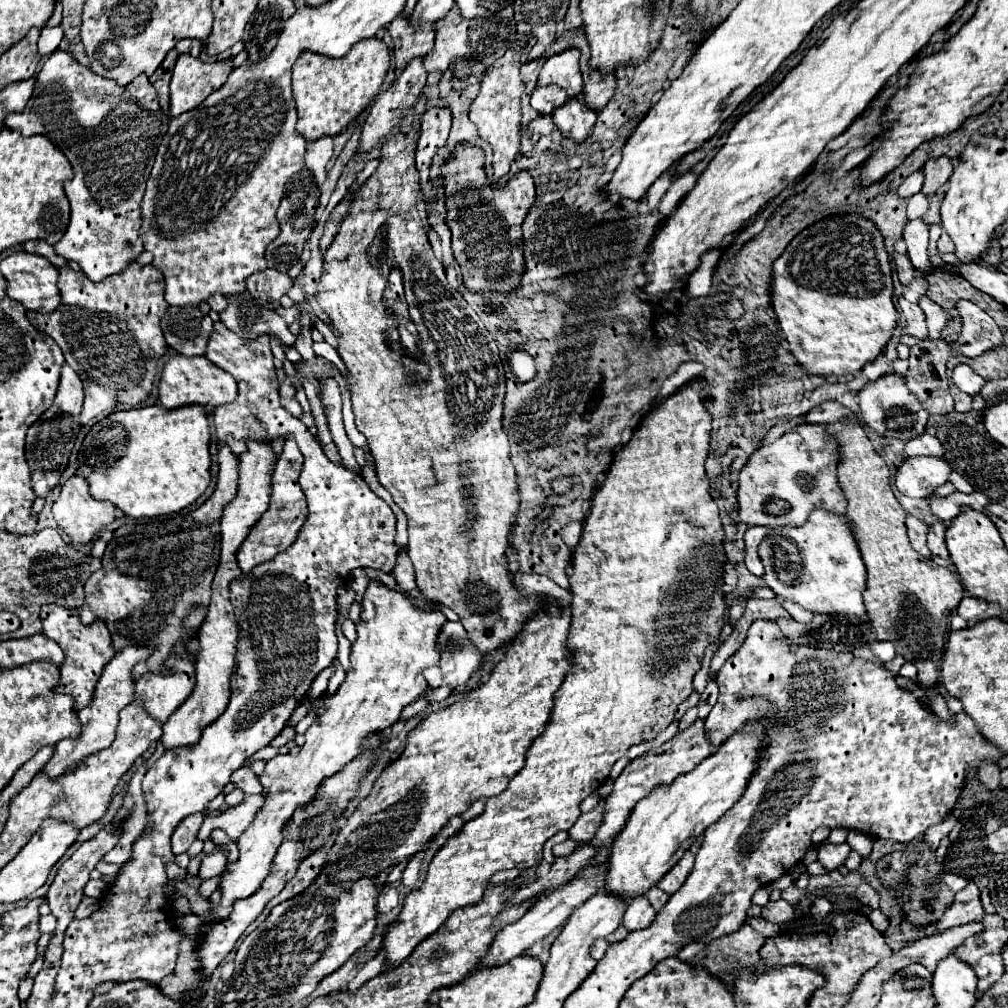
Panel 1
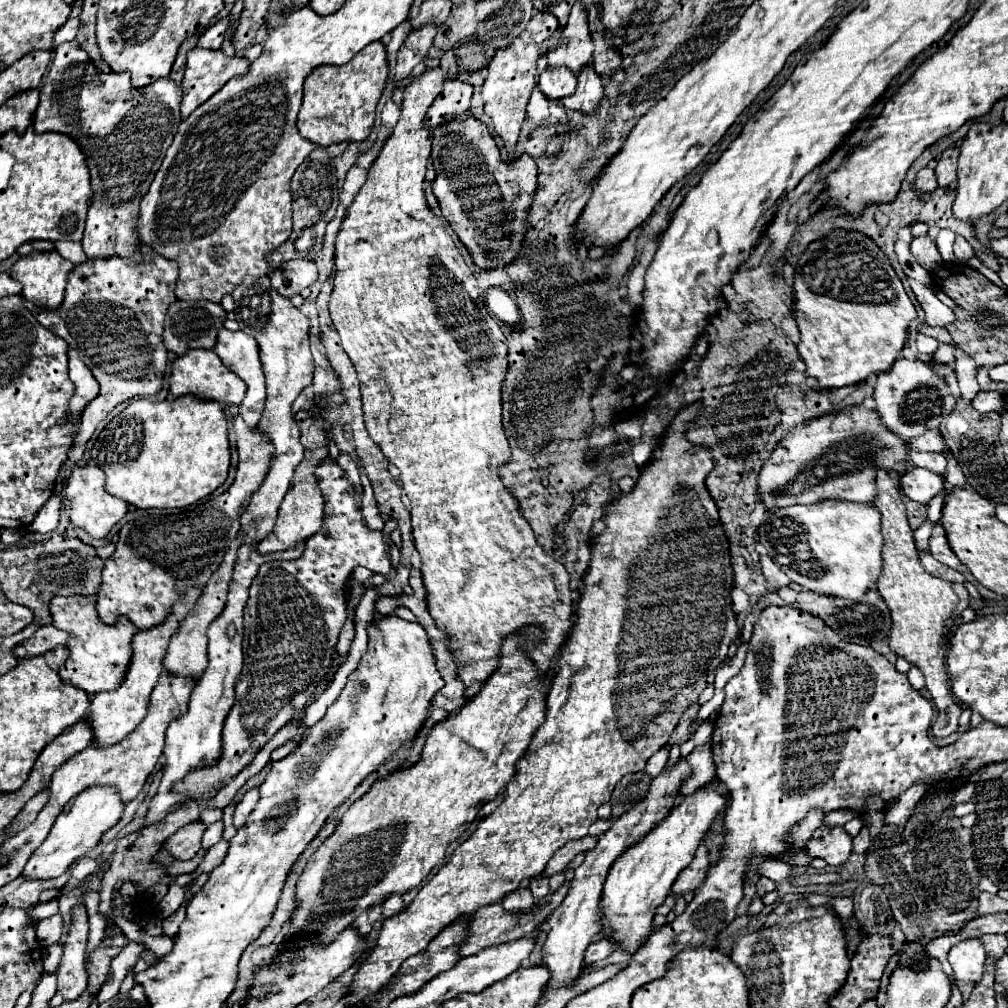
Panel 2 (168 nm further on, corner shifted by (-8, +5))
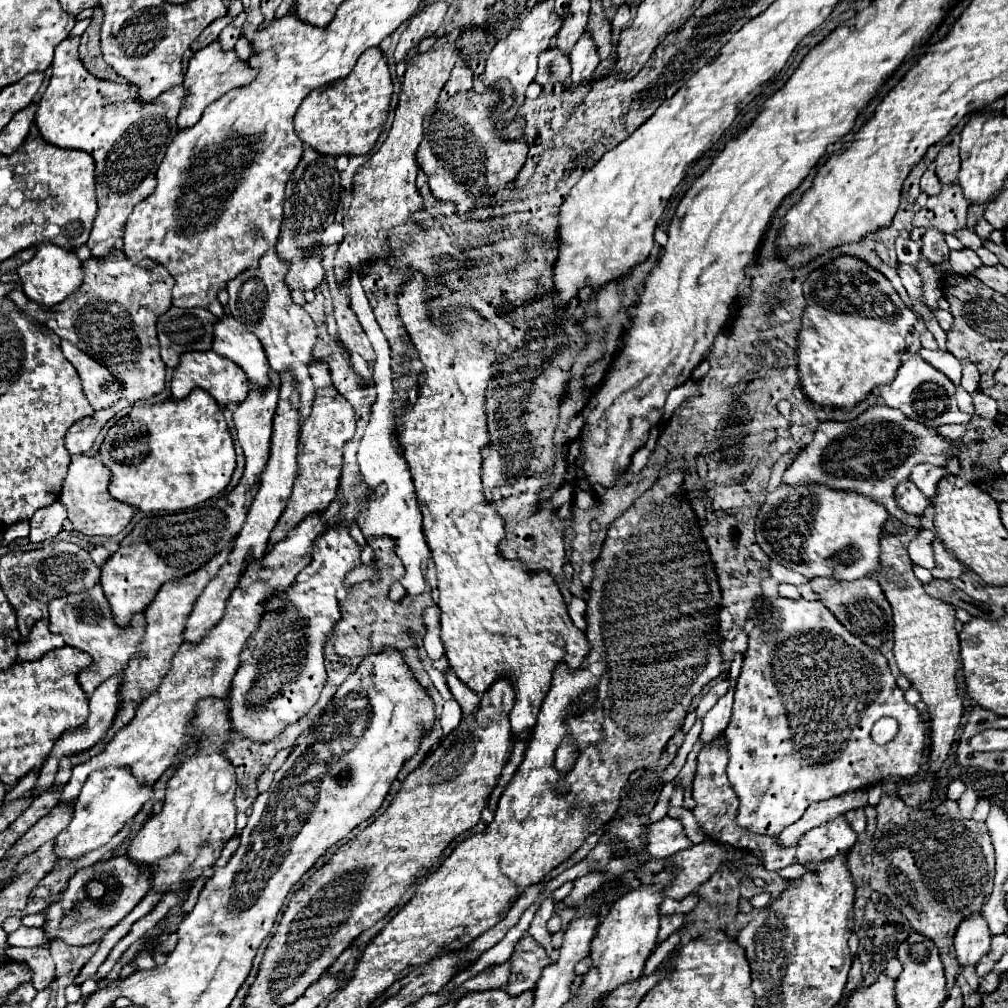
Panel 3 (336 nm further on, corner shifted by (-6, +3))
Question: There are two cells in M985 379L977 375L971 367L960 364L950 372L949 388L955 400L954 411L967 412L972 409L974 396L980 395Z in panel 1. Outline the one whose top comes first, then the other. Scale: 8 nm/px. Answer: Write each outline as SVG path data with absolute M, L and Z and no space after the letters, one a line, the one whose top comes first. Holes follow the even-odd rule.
M960 364L955 367L955 370L950 372L950 379L952 379L959 389L971 396L980 395L982 387L985 386L985 379L977 375L971 367Z
M950 379L949 388L955 400L954 411L963 413L970 411L972 409L974 396L968 395L967 393L961 391L961 389L956 387L952 379Z

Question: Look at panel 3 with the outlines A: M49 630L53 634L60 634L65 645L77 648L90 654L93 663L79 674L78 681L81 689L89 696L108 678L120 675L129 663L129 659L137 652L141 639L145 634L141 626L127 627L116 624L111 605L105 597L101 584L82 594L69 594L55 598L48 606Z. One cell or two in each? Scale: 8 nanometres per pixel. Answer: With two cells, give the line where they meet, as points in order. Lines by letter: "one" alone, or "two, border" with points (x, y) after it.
A: one

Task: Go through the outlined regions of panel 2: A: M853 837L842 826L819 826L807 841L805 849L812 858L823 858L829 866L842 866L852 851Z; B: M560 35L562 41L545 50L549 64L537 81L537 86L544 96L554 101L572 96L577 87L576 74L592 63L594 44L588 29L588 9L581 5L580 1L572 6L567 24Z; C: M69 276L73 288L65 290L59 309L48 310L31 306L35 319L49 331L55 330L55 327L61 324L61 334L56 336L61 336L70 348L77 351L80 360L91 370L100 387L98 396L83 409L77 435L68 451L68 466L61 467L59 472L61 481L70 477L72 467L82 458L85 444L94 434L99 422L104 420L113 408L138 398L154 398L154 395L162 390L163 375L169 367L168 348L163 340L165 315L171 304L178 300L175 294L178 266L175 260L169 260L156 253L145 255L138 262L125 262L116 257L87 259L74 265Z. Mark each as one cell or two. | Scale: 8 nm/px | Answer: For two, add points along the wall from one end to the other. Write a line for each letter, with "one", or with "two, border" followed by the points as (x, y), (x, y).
A: one
B: two, border (548, 67), (567, 67), (575, 74)
C: one

